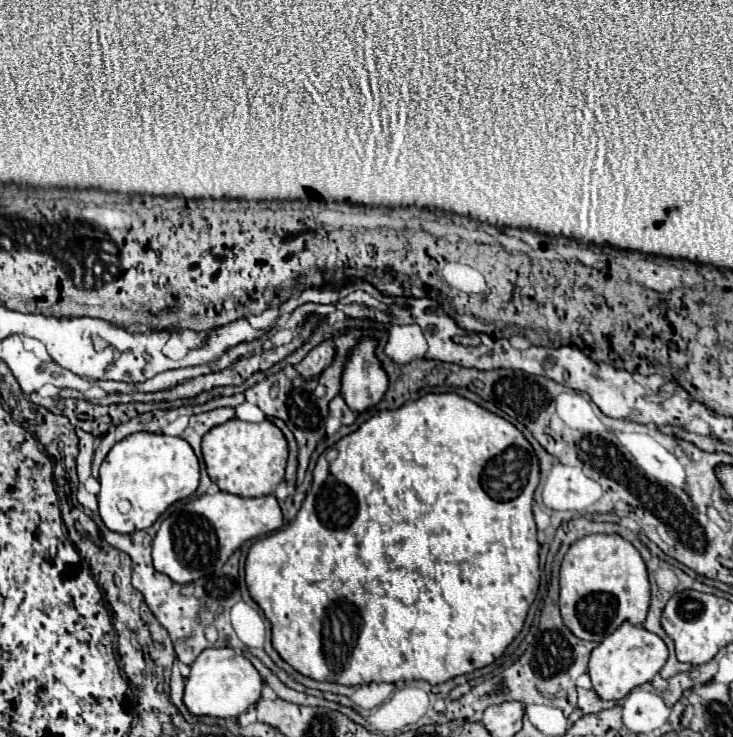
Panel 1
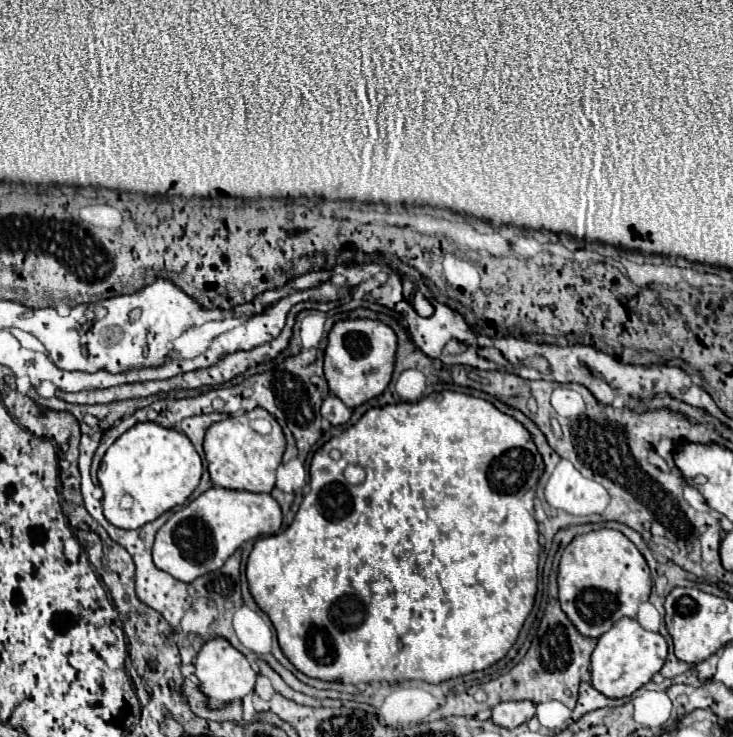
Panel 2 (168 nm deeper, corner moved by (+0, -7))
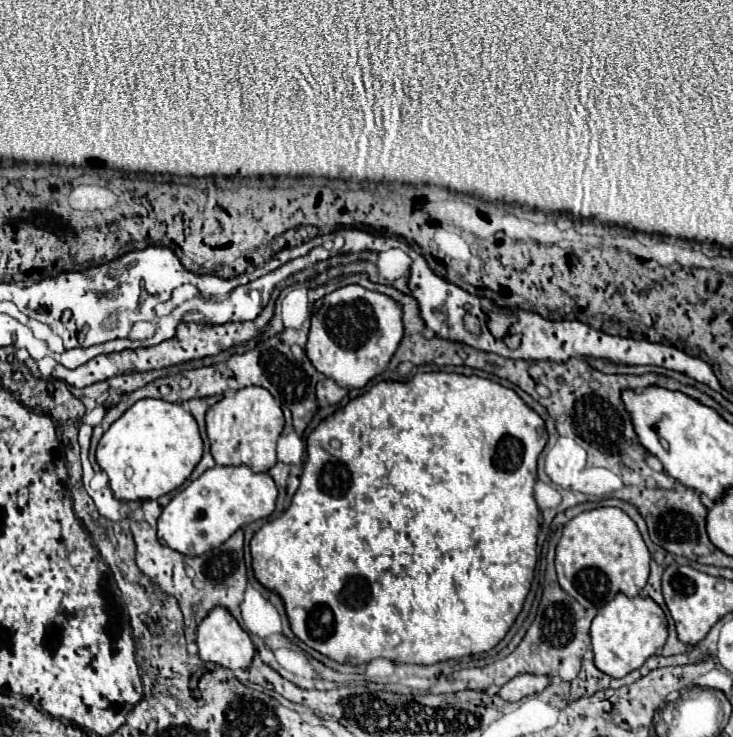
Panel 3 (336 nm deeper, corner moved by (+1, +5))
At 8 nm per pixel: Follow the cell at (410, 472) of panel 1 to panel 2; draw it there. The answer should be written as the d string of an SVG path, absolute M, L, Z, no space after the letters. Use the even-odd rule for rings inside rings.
M444 390L434 392L418 400L416 404L398 402L384 408L370 408L354 426L344 430L340 436L334 436L314 454L310 464L310 492L304 496L294 522L280 534L260 538L250 552L246 564L250 594L254 596L258 608L272 620L284 656L310 678L354 686L372 682L396 684L400 680L424 680L440 684L476 670L486 670L488 666L504 658L506 652L514 646L518 632L534 606L534 596L538 588L540 544L538 524L534 518L534 498L536 484L542 472L544 462L528 430L512 416L502 414L496 406L482 398ZM348 464L358 464L364 468L366 480L362 484L354 486L346 482L344 468Z

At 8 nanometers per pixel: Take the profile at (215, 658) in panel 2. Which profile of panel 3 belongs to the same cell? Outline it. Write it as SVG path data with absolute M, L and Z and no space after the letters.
M223 606L213 608L197 628L199 656L231 670L247 668L255 656L249 634L239 626L231 612Z

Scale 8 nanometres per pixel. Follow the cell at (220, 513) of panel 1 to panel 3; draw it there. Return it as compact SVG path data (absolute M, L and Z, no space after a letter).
M213 466L185 486L163 508L159 518L161 540L183 556L203 554L223 544L235 530L267 518L275 510L277 486L267 472L253 472L249 466Z

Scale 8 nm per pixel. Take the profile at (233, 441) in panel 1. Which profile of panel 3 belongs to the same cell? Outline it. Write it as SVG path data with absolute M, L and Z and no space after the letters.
M245 386L225 394L207 410L207 436L211 454L219 466L247 464L255 472L267 472L275 466L275 444L283 430L283 412L269 390L261 386Z

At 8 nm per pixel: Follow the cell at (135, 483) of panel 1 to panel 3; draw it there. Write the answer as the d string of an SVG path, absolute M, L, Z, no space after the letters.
M145 398L135 402L121 418L117 418L111 428L103 434L97 446L97 464L107 472L111 490L119 500L153 500L175 488L179 488L193 472L203 454L203 440L199 426L191 412L181 404L165 402L159 398Z

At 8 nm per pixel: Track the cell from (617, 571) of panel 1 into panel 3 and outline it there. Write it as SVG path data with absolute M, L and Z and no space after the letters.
M595 508L577 514L563 528L557 544L557 576L561 588L585 608L601 608L619 590L635 596L649 578L651 554L633 520L619 508Z

